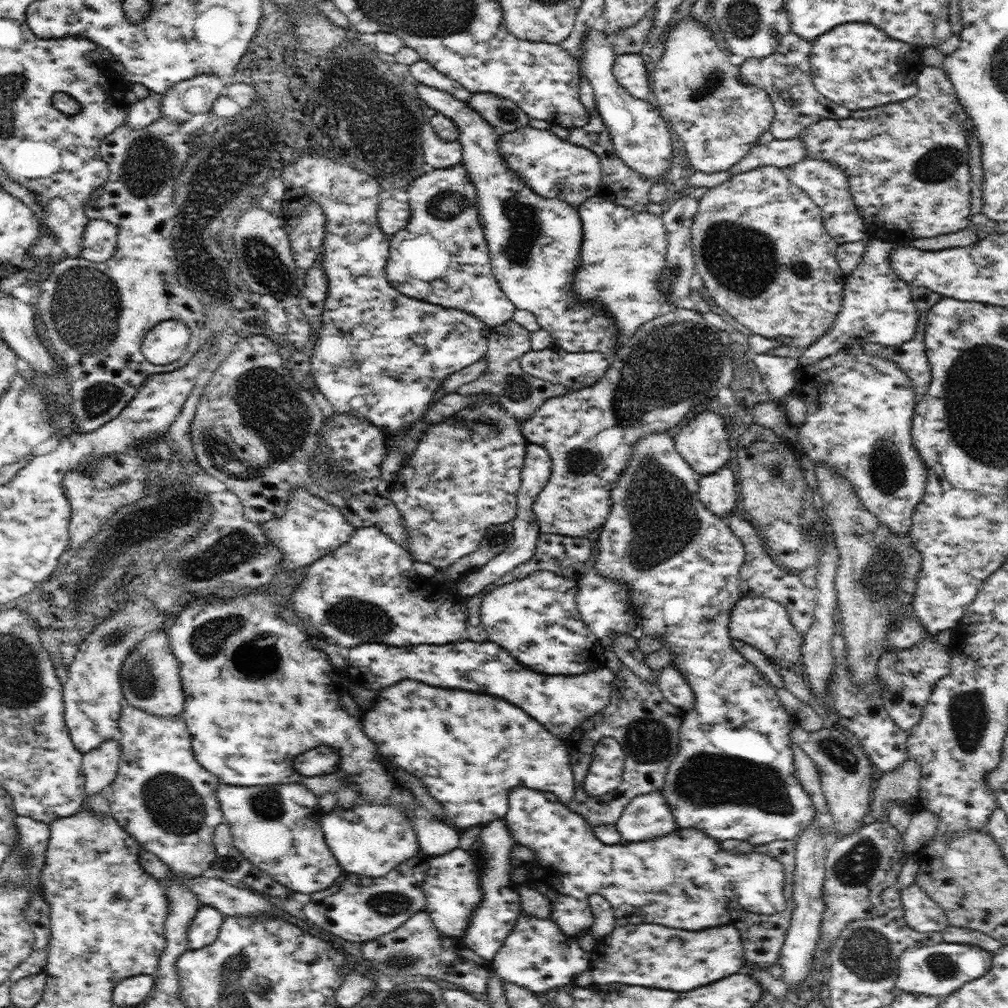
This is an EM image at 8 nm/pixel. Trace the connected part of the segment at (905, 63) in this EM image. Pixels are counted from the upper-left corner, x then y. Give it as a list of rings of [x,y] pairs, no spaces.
[[[850,22],[831,28],[812,41],[811,75],[818,92],[851,111],[901,103],[919,91],[917,76],[924,65],[921,49],[888,36],[875,24]]]

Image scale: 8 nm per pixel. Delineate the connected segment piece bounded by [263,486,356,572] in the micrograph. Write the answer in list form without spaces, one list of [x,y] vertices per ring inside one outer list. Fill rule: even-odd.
[[[297,486],[291,492],[286,512],[280,518],[264,522],[263,529],[268,538],[281,550],[283,558],[279,564],[279,572],[290,572],[293,568],[304,565],[310,566],[342,546],[356,530],[352,524],[346,522],[337,506],[310,494],[303,486]]]

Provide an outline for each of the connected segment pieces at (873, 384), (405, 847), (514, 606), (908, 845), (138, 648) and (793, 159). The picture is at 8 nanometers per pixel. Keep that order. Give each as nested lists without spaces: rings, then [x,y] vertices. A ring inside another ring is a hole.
[[[840,351],[817,363],[800,365],[794,373],[794,378],[796,379],[795,394],[807,406],[806,420],[804,424],[798,426],[799,431],[796,440],[798,441],[799,448],[806,451],[806,454],[815,465],[822,464],[827,467],[834,467],[836,472],[844,475],[849,480],[851,486],[854,487],[855,493],[859,496],[863,506],[870,512],[873,512],[893,533],[899,535],[908,533],[912,526],[913,512],[916,506],[921,503],[927,481],[926,465],[923,463],[918,451],[914,449],[914,444],[912,444],[912,421],[915,415],[915,406],[919,398],[916,397],[910,377],[907,377],[907,374],[904,374],[904,371],[893,360],[890,360],[888,356],[881,357],[880,355],[869,355],[866,353],[852,355],[848,351]]]
[[[364,801],[351,809],[335,806],[329,813],[322,815],[321,827],[329,849],[344,872],[380,878],[386,876],[404,860],[412,858],[420,850],[415,826],[410,824],[411,818],[406,814],[407,812],[398,805],[381,805]]]
[[[536,571],[520,580],[495,587],[490,594],[487,594],[481,600],[480,607],[481,623],[483,624],[484,630],[488,633],[488,641],[499,644],[500,648],[504,648],[504,651],[508,652],[514,660],[518,660],[518,663],[522,664],[524,668],[530,668],[530,670],[534,670],[534,672],[540,672],[540,674],[546,674],[548,676],[582,675],[586,674],[586,672],[594,672],[594,670],[606,668],[606,657],[604,657],[604,648],[601,646],[600,639],[584,624],[578,612],[576,604],[578,587],[577,580],[572,580],[568,576],[558,576],[550,571]]]
[[[922,810],[914,813],[907,831],[902,832],[905,851],[912,854],[926,846],[933,839],[939,824],[939,816],[933,812]]]
[[[156,631],[135,644],[134,650],[128,653],[122,664],[120,679],[124,699],[134,708],[140,708],[152,716],[182,715],[185,696],[180,682],[180,664],[170,650],[169,633]]]
[[[799,136],[790,140],[772,139],[768,144],[759,143],[751,148],[750,152],[728,172],[731,175],[737,175],[762,166],[774,166],[785,170],[800,162],[805,154],[806,147]]]

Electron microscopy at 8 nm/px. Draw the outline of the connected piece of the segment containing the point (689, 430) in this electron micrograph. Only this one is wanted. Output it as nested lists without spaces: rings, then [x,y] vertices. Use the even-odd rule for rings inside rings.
[[[710,410],[698,413],[685,425],[681,425],[680,433],[675,436],[675,448],[688,464],[695,470],[697,478],[718,472],[728,464],[732,448],[730,447],[727,424],[723,416]]]

